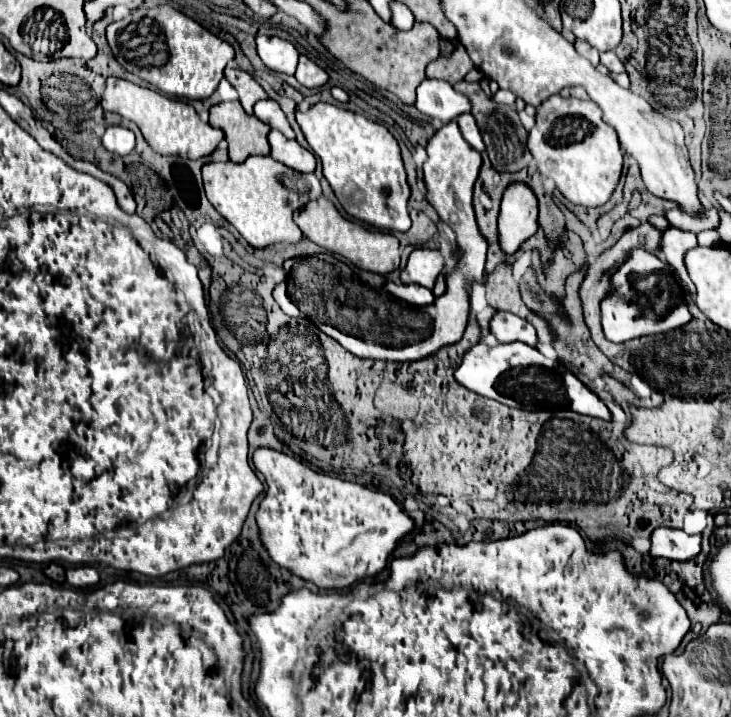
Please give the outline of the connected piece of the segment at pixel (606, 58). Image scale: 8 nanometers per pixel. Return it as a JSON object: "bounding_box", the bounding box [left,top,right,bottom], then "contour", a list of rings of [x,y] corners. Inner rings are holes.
{"bounding_box":[601,50,625,74],"contour":[[[613,50],[601,54],[601,64],[605,64],[613,74],[621,74],[621,72],[625,72],[625,64],[619,60],[619,56],[617,56]]]}

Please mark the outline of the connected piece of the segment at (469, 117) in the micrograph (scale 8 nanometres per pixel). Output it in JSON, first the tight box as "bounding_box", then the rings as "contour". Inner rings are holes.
{"bounding_box":[457,114,485,152],"contour":[[[461,114],[459,118],[457,118],[457,124],[459,124],[459,128],[461,128],[461,134],[463,134],[463,138],[475,148],[475,150],[479,150],[479,152],[483,152],[485,150],[485,142],[481,140],[481,132],[479,132],[479,128],[477,128],[477,124],[475,124],[475,118],[473,118],[473,114]]]}

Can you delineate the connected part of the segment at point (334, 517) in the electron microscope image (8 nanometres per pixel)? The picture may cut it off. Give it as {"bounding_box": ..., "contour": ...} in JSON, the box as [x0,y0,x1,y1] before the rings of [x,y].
{"bounding_box":[253,448,413,588],"contour":[[[271,448],[255,450],[253,462],[255,468],[263,472],[267,484],[267,494],[257,510],[257,526],[269,556],[281,568],[311,580],[319,588],[345,588],[359,578],[375,576],[385,568],[387,556],[395,550],[399,538],[413,530],[413,520],[387,493],[341,480],[337,476],[315,472],[303,462]]]}

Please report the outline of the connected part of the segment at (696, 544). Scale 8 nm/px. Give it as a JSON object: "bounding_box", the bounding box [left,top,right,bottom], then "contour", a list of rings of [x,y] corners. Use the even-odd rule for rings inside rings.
{"bounding_box":[651,528,701,562],"contour":[[[657,528],[651,536],[651,556],[685,562],[701,552],[701,534],[687,534],[679,528]]]}

